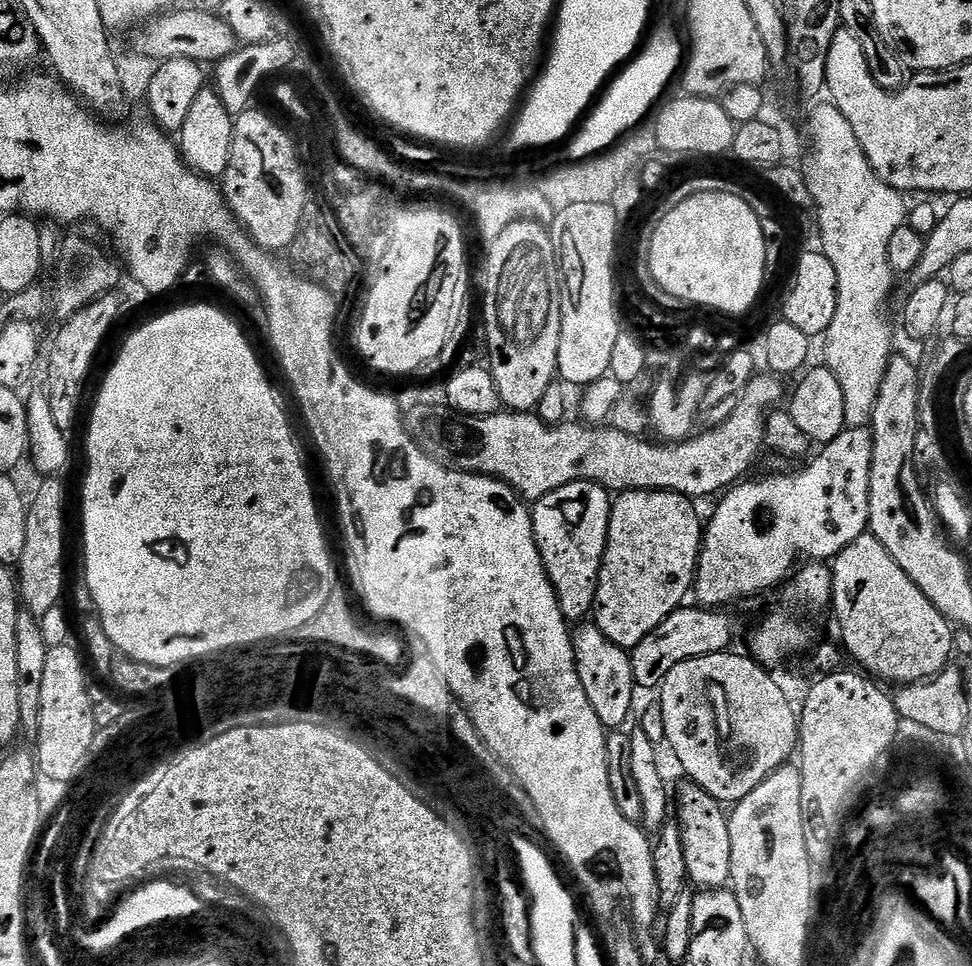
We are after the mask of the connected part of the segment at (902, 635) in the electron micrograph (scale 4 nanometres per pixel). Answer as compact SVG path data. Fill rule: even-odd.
M865 534L854 538L846 550L836 555L830 564L832 570L831 611L836 611L836 620L840 623L840 636L844 639L842 648L857 660L859 667L869 677L877 681L889 680L892 686L918 684L932 679L949 667L948 660L954 656L953 625L933 606L930 598L910 582L906 570L890 558L890 550L878 542L878 538Z

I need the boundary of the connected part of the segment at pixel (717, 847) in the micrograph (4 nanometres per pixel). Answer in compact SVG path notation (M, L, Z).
M691 782L674 792L674 820L680 825L688 879L697 889L723 889L731 881L730 826L721 801Z

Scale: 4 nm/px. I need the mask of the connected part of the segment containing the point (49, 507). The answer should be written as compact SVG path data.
M44 478L40 481L40 489L36 497L31 497L27 505L26 518L26 550L22 550L22 558L18 565L18 600L23 611L37 618L46 614L46 610L54 610L64 596L64 484L60 478Z

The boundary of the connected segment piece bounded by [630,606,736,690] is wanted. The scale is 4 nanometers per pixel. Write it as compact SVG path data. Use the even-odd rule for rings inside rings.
M681 606L675 612L671 612L638 646L631 649L632 669L637 685L641 689L652 688L659 689L664 683L666 674L674 670L682 662L690 658L702 658L710 654L727 652L733 647L732 643L736 640L736 620L732 616L727 616L724 610L709 610L703 606L688 608Z

